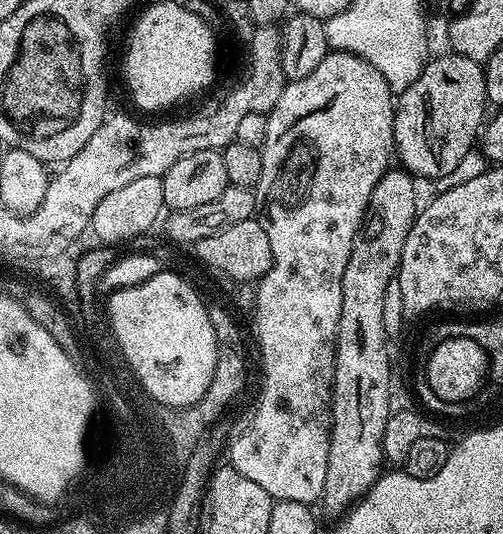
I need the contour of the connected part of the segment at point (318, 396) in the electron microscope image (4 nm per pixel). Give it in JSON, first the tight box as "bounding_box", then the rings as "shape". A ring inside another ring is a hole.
{"bounding_box":[226,50,394,504],"shape":[[[332,50],[306,76],[297,82],[289,81],[284,87],[282,96],[278,96],[278,104],[267,114],[268,123],[262,143],[262,176],[255,186],[258,203],[258,221],[266,228],[266,236],[270,236],[270,252],[272,253],[272,270],[259,279],[255,292],[260,296],[260,336],[263,338],[265,361],[268,365],[268,385],[264,395],[264,404],[259,405],[252,418],[252,434],[240,434],[231,439],[226,450],[226,458],[231,466],[242,476],[254,480],[254,484],[266,488],[266,492],[274,500],[298,500],[316,504],[324,497],[326,488],[326,468],[330,460],[330,444],[332,443],[332,381],[336,378],[336,333],[342,316],[342,276],[346,272],[346,264],[350,260],[352,242],[360,233],[360,227],[368,212],[370,192],[374,192],[374,184],[390,168],[388,162],[394,158],[394,93],[386,77],[370,63],[346,51]]]}

